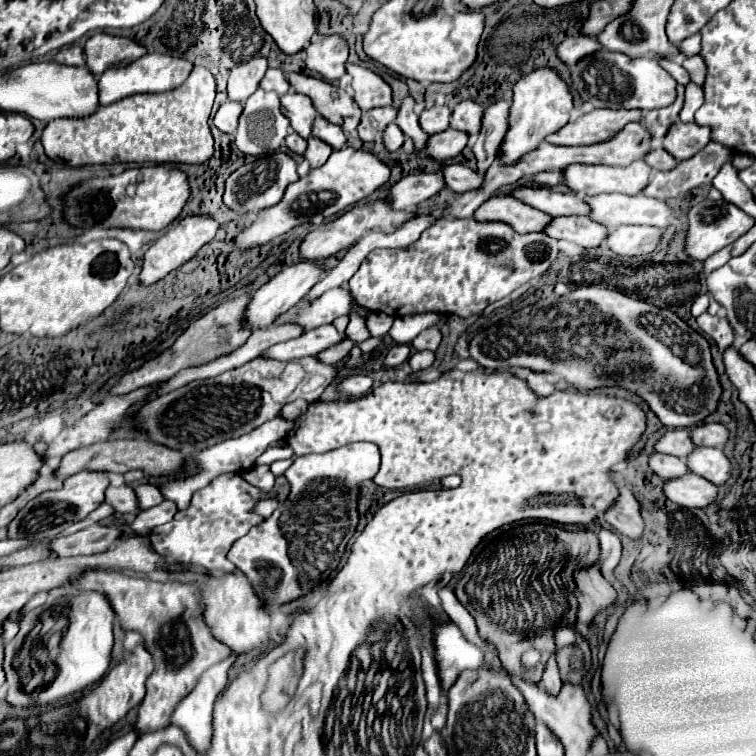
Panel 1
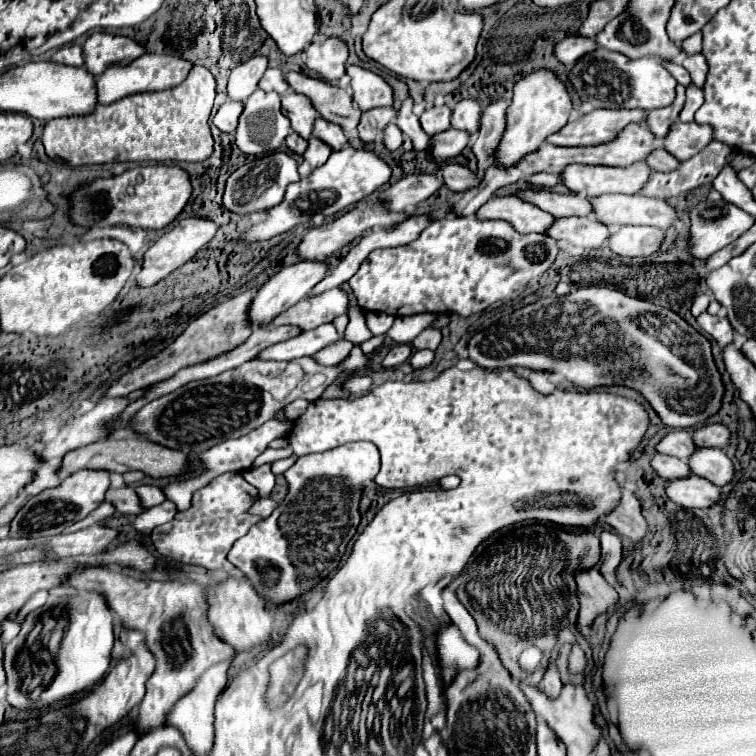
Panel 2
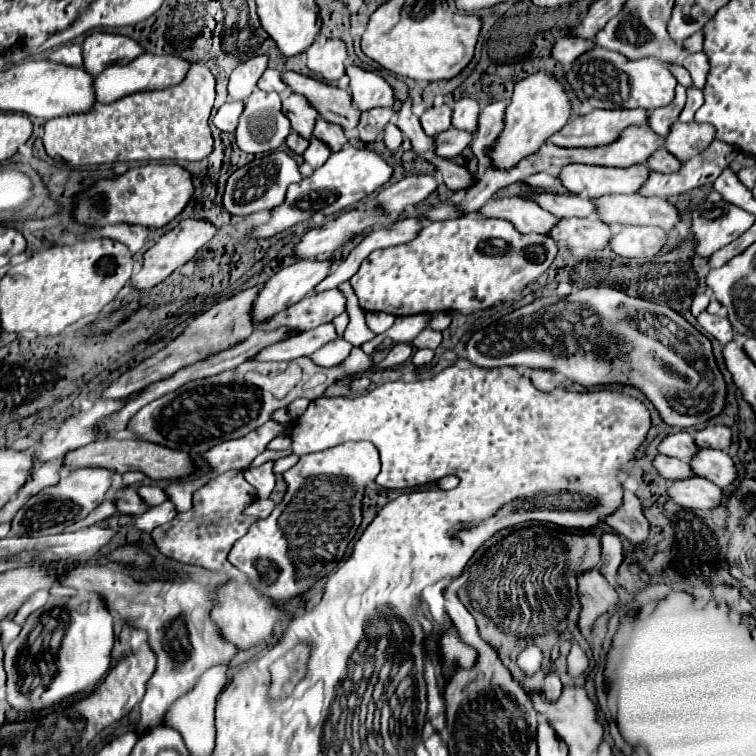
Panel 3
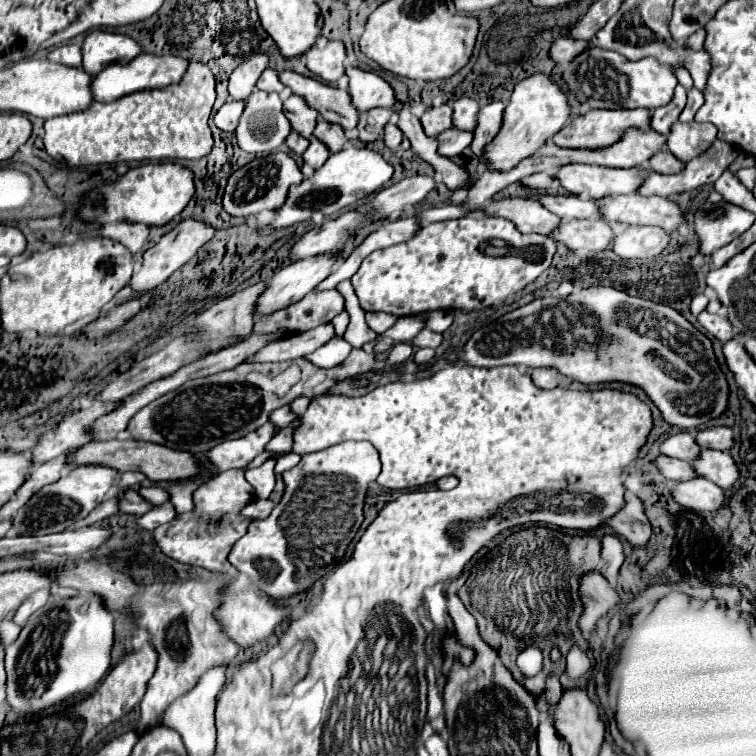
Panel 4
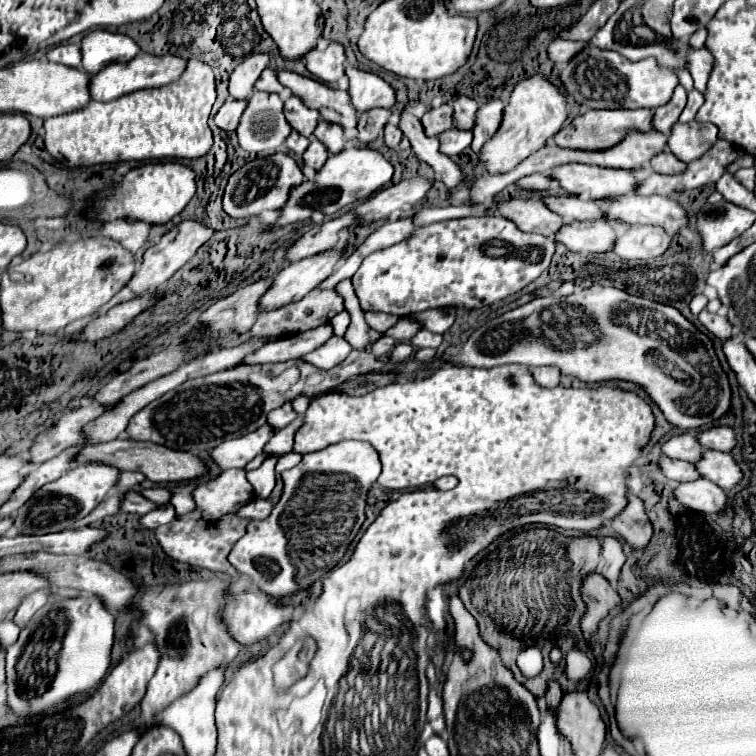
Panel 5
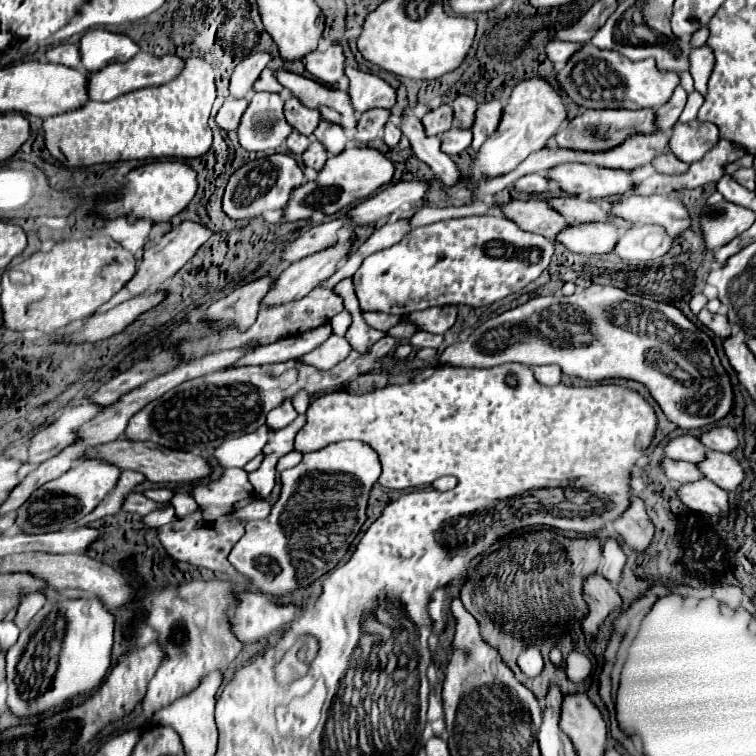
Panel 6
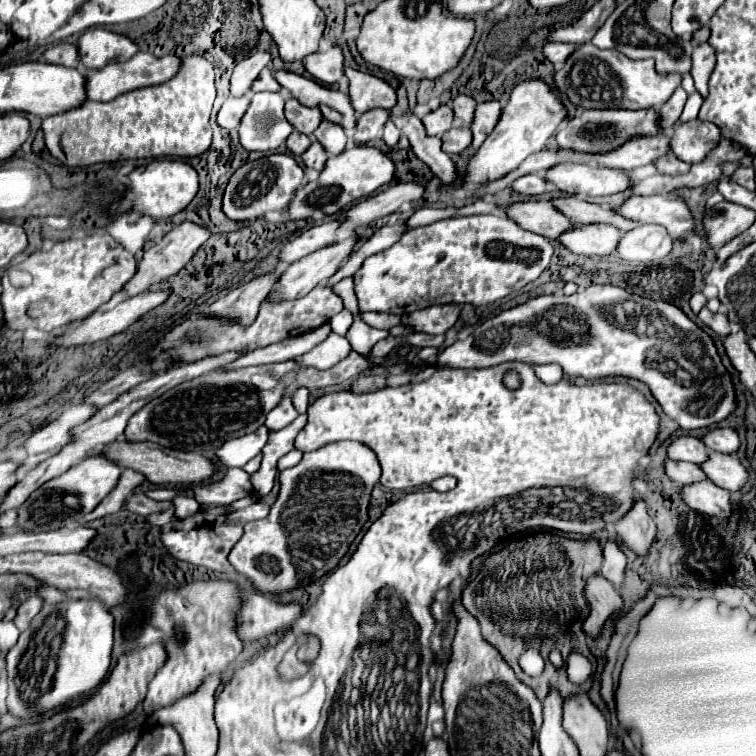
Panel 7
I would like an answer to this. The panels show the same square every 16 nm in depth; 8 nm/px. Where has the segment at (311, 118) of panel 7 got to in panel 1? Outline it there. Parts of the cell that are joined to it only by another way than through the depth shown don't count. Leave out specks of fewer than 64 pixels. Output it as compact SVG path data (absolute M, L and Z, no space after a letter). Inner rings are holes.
M290 92L284 94L280 98L280 110L284 112L284 116L290 120L292 128L302 136L308 138L312 132L312 122L316 118L316 110L312 108L312 102L308 100L308 96L298 94L298 92Z

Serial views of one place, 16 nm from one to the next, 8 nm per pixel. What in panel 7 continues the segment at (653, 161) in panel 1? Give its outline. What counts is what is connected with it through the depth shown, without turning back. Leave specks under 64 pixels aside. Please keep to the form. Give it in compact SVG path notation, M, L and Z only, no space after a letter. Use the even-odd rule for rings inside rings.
M672 152L668 154L668 156L662 156L660 160L656 160L656 170L660 172L660 174L684 174L684 172L688 172L688 164L686 162L682 162L682 160L678 160Z

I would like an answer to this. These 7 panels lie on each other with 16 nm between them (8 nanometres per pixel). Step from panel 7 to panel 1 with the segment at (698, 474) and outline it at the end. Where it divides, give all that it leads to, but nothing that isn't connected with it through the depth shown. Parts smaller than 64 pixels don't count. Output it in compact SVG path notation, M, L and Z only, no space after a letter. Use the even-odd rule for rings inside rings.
M654 452L648 460L648 466L652 468L654 474L658 474L660 478L676 478L676 476L682 476L686 474L686 464L676 458L676 456L668 456L668 454L660 454L660 452Z

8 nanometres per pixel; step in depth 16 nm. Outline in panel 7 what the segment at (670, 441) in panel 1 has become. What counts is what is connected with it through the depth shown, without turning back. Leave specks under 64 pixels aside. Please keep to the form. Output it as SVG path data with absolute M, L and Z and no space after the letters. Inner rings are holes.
M690 434L674 438L666 446L666 454L672 460L686 460L686 462L694 462L694 464L700 464L700 462L704 462L708 458L706 446L698 438L690 436Z

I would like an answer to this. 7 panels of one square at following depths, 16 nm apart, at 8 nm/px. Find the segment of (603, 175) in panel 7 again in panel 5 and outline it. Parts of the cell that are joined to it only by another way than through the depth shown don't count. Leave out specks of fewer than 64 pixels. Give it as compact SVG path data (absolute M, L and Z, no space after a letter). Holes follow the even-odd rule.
M564 164L556 168L552 178L558 180L568 194L586 196L592 200L616 194L630 194L640 184L636 178L636 170L612 170L588 164Z

